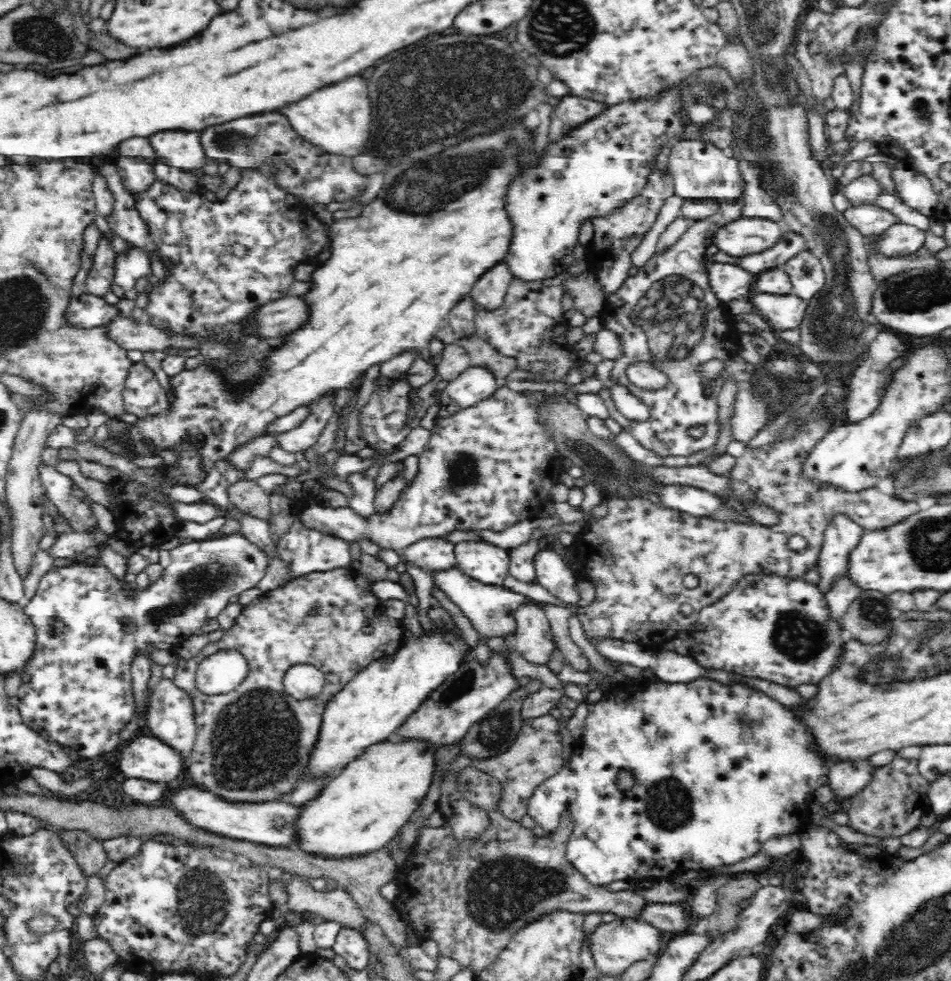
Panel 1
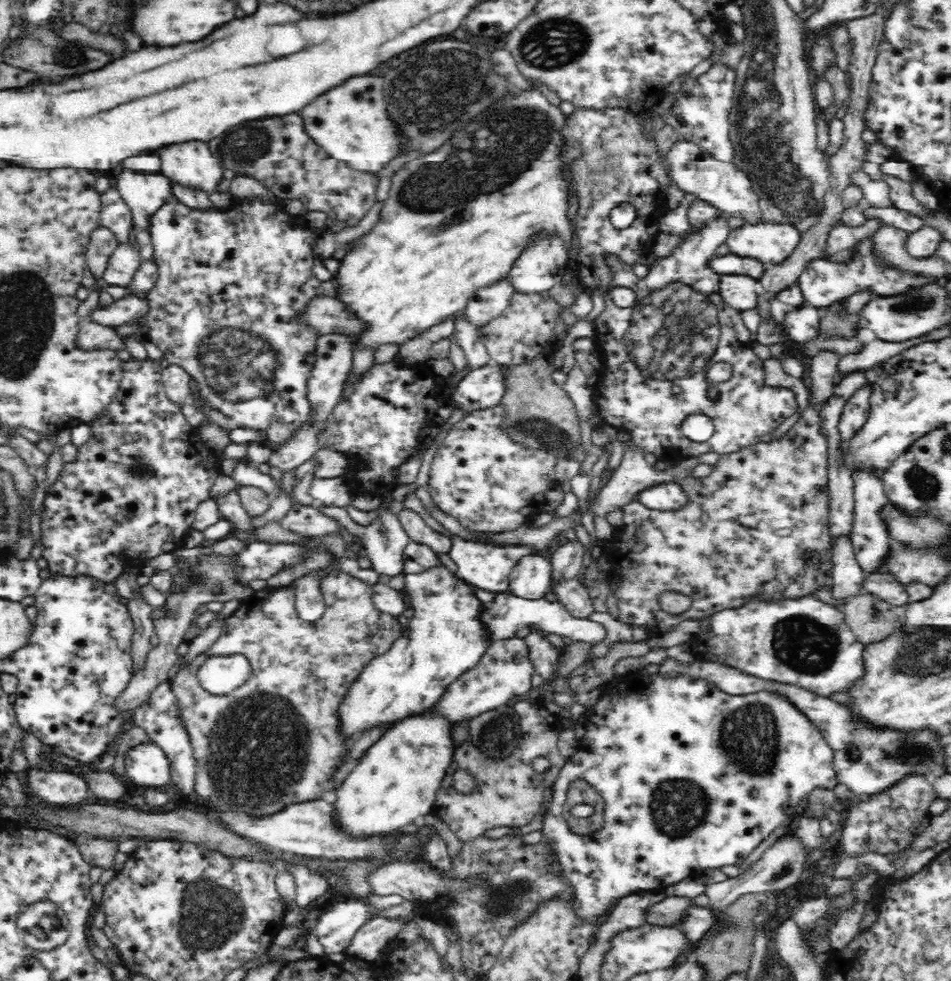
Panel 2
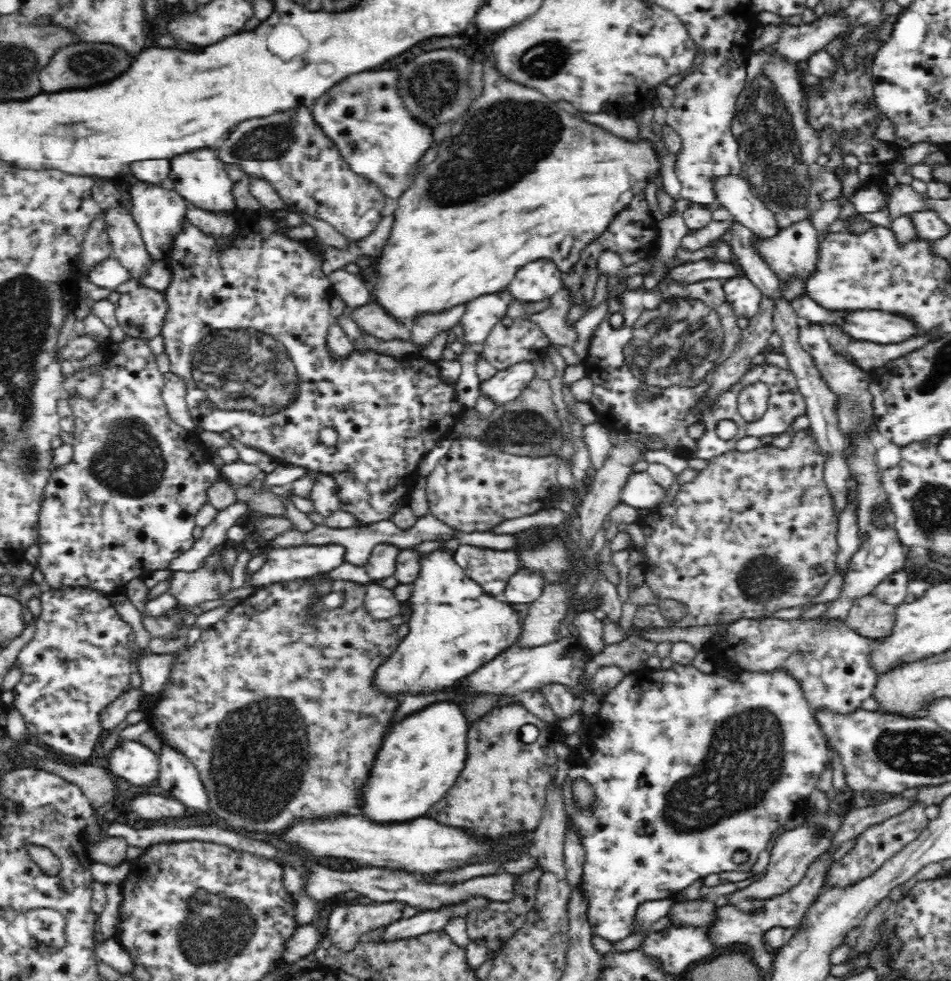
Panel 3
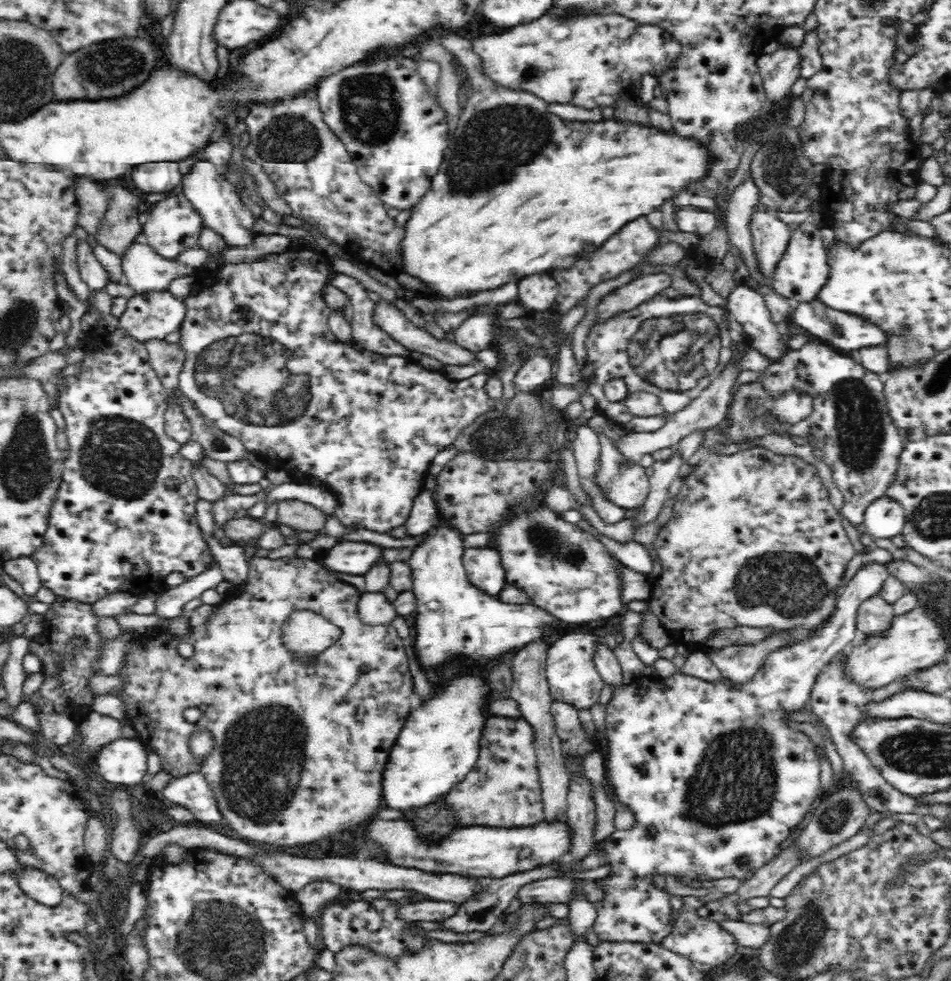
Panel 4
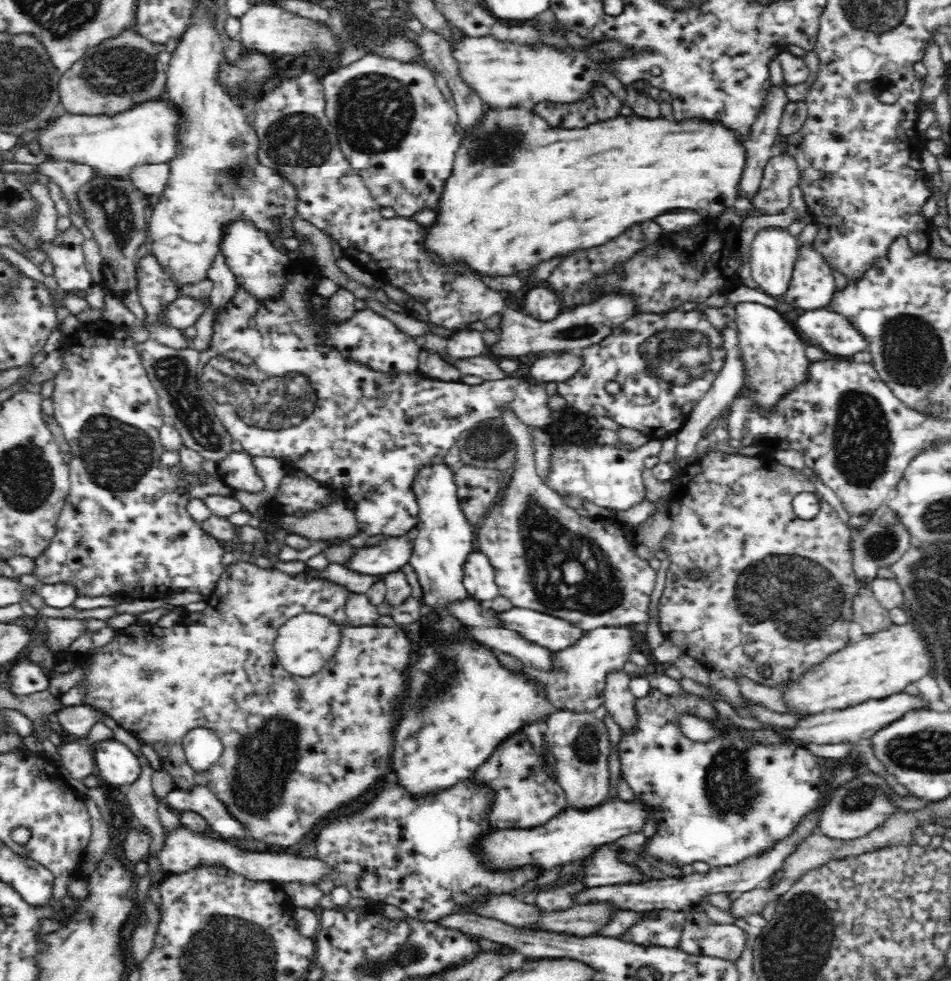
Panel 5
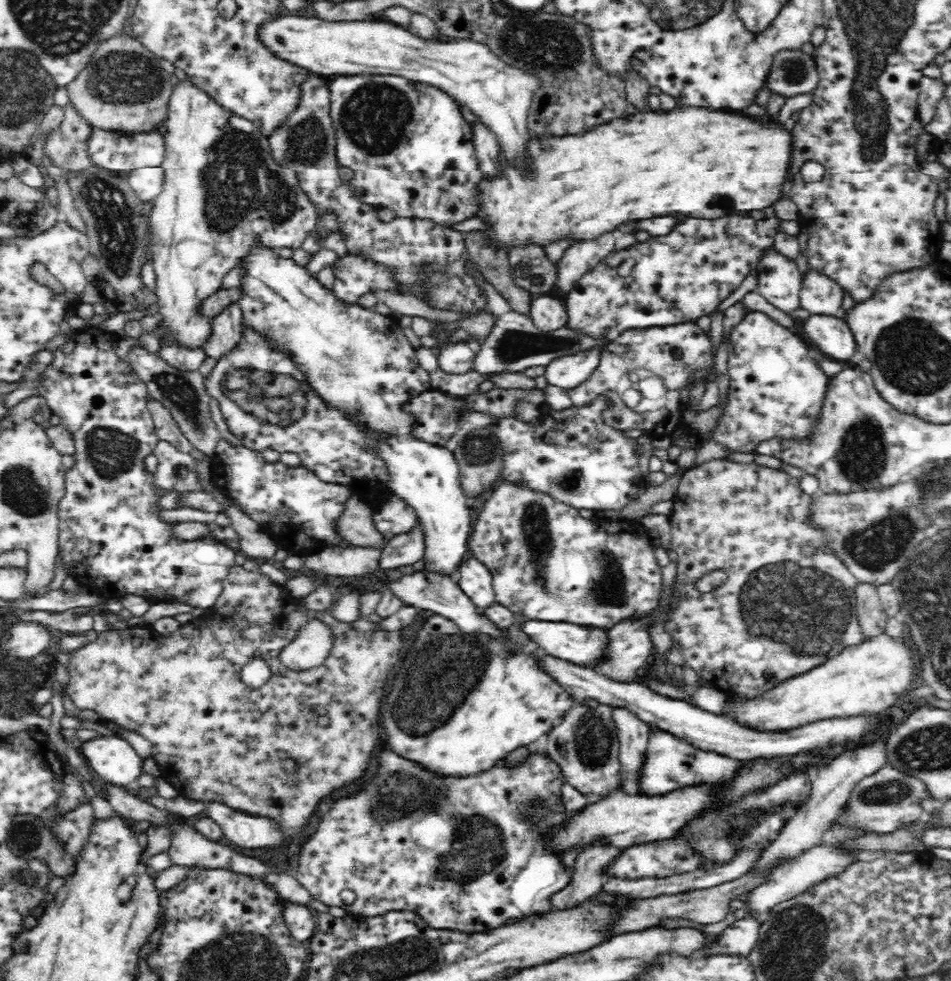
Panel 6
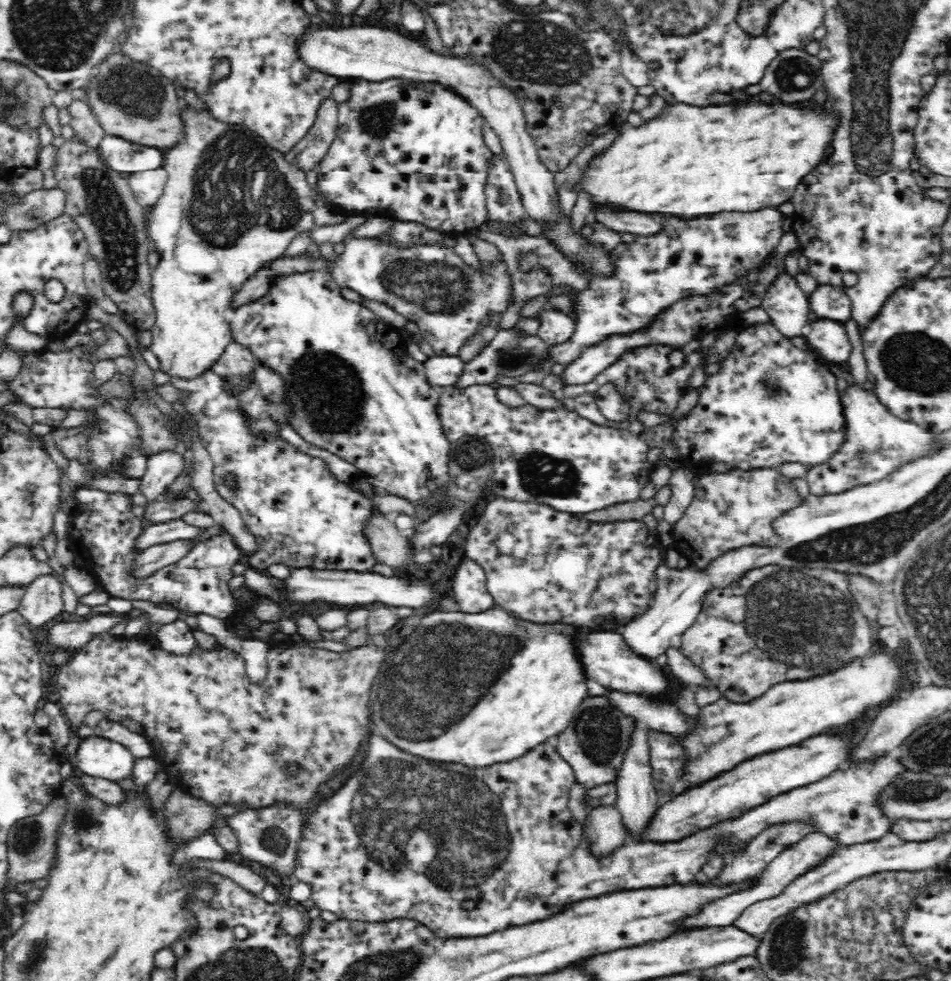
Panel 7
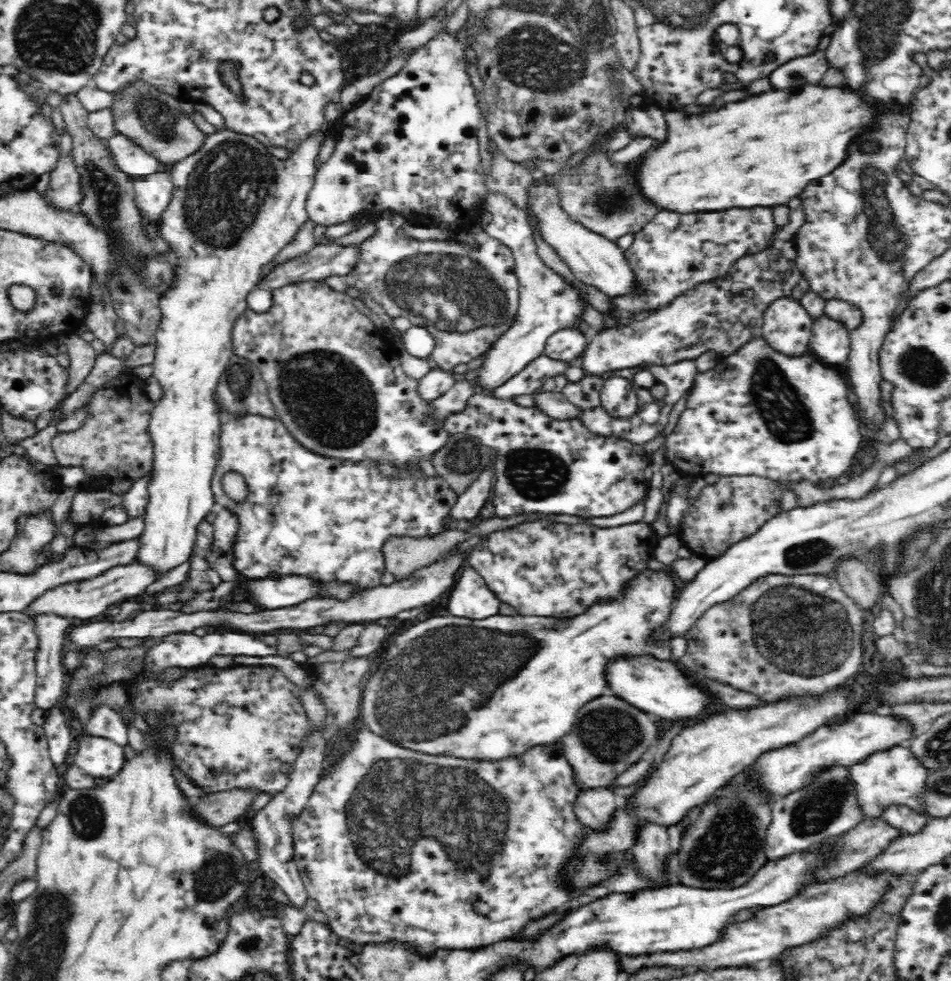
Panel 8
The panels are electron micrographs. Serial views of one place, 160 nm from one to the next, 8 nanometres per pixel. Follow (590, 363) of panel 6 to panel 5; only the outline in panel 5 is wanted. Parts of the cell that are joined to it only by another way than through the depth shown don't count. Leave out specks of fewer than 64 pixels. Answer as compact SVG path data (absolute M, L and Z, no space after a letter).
M577 352L545 354L525 371L525 379L536 384L563 381L572 378L582 365L582 358Z

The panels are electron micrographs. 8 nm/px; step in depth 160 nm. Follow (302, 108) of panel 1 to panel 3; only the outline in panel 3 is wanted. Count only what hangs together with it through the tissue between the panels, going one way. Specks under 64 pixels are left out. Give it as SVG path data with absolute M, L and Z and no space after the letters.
M392 70L360 72L336 84L309 108L314 123L332 141L349 169L374 181L392 200L411 183L416 162L434 142L430 129L408 116L396 86L398 80Z

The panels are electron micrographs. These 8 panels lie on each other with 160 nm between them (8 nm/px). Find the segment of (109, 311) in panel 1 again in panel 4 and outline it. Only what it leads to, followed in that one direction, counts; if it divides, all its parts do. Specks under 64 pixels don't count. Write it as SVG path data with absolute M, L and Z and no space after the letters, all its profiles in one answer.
M147 290L142 294L134 294L126 299L126 308L119 316L119 328L139 341L166 338L167 334L177 332L185 313L184 303L172 296L167 290Z

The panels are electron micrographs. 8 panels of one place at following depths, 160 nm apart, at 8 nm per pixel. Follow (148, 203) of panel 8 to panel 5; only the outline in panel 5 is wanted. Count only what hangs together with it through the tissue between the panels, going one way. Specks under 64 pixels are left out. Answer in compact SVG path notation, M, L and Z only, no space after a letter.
M169 163L143 164L133 168L128 177L144 194L160 195L168 188L170 165Z

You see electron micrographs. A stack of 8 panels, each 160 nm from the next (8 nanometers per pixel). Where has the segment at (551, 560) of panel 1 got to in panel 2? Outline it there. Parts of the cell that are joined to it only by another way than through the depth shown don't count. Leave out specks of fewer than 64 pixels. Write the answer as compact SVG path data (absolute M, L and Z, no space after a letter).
M552 578L549 586L556 601L566 607L573 616L587 618L594 611L588 590L578 578Z

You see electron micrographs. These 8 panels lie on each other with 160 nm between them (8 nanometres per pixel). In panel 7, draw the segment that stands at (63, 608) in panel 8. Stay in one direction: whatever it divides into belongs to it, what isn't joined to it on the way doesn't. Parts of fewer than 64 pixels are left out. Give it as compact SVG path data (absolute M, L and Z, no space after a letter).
M186 537L149 546L142 550L141 556L137 559L135 574L143 579L158 568L176 564L182 556L186 556L193 545L192 538Z

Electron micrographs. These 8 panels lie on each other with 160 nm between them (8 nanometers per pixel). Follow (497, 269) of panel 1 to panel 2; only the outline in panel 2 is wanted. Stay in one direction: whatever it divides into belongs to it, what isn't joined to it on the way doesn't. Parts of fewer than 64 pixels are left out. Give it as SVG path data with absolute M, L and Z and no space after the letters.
M509 277L502 278L490 286L479 288L474 292L464 313L479 328L479 326L502 314L515 291Z

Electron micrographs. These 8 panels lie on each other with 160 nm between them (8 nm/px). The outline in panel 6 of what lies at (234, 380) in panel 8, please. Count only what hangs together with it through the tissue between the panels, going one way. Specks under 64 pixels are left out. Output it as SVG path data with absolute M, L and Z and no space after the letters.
M230 301L216 316L211 318L209 333L201 346L208 356L220 358L240 338L243 312L239 301Z

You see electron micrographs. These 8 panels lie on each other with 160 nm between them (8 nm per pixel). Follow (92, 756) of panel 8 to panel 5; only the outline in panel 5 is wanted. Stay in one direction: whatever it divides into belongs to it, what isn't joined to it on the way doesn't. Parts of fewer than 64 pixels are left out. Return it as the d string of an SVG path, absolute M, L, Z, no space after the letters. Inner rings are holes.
M82 703L79 706L61 709L56 712L56 715L65 732L76 735L78 738L84 738L88 734L88 730L98 720L98 716L103 713ZM115 738L95 746L96 774L108 787L125 787L135 783L140 776L140 758L128 746Z

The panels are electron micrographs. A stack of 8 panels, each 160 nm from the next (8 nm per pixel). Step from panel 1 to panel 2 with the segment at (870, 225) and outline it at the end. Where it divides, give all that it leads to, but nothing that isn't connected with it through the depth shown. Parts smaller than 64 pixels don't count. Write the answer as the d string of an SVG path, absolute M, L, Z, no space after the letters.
M868 207L862 210L862 217L866 221L878 221L882 227L892 227L898 230L904 230L907 233L922 229L924 221L913 216L904 210L897 210L896 207Z

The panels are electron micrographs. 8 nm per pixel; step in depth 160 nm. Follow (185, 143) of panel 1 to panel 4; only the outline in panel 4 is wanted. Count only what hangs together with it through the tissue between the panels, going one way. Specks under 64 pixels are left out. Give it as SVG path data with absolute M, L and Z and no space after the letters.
M196 160L190 172L181 176L182 192L190 207L201 217L204 225L214 229L226 239L228 245L245 245L256 236L254 216L242 201L237 187L225 177L225 172L208 160Z

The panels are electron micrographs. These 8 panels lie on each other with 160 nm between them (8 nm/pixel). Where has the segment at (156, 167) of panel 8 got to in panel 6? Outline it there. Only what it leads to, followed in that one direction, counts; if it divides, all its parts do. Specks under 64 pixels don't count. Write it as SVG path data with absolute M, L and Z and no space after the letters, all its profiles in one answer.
M92 126L86 140L86 155L98 168L125 175L131 170L144 167L160 167L165 158L165 135L162 128L152 129L116 129L115 131Z

